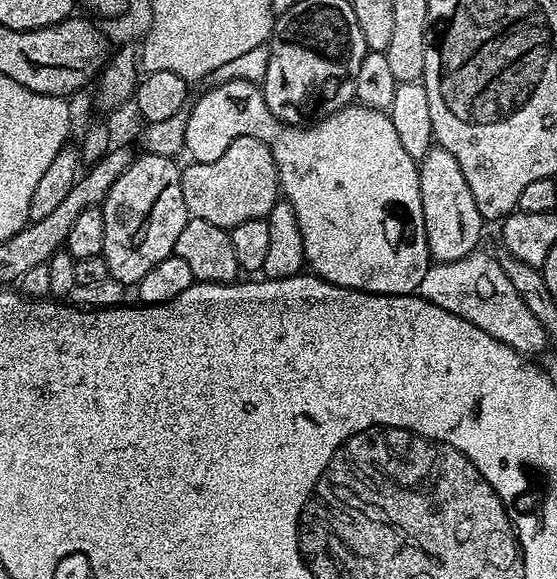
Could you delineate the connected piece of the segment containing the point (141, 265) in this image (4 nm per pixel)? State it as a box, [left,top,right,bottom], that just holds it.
[102,154,190,285]

